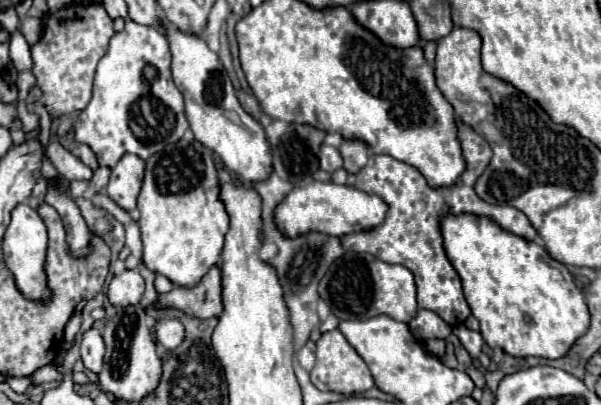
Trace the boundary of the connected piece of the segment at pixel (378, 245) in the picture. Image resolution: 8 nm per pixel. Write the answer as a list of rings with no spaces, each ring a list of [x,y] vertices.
[[[459,116],[455,118],[455,124],[457,124],[457,138],[461,142],[461,150],[463,150],[463,158],[465,158],[465,172],[461,174],[461,178],[453,186],[431,188],[415,166],[399,162],[387,154],[373,154],[371,162],[365,168],[361,168],[359,174],[355,176],[357,178],[355,188],[359,188],[367,194],[379,196],[387,204],[387,216],[385,216],[383,224],[379,224],[371,230],[363,230],[363,232],[341,238],[341,244],[345,246],[345,250],[369,252],[383,262],[401,264],[401,266],[409,268],[417,282],[419,308],[433,310],[453,328],[461,326],[471,316],[471,308],[463,296],[461,278],[455,272],[455,268],[451,266],[451,262],[445,254],[445,248],[443,248],[443,234],[441,234],[443,208],[449,214],[457,214],[457,216],[459,214],[487,216],[499,228],[503,228],[515,236],[521,236],[525,240],[537,238],[537,230],[531,226],[529,218],[521,210],[517,210],[513,206],[491,206],[475,194],[475,190],[473,190],[475,180],[487,168],[487,164],[493,156],[493,150],[491,150],[489,142],[483,136],[479,136],[471,126],[467,126]]]

